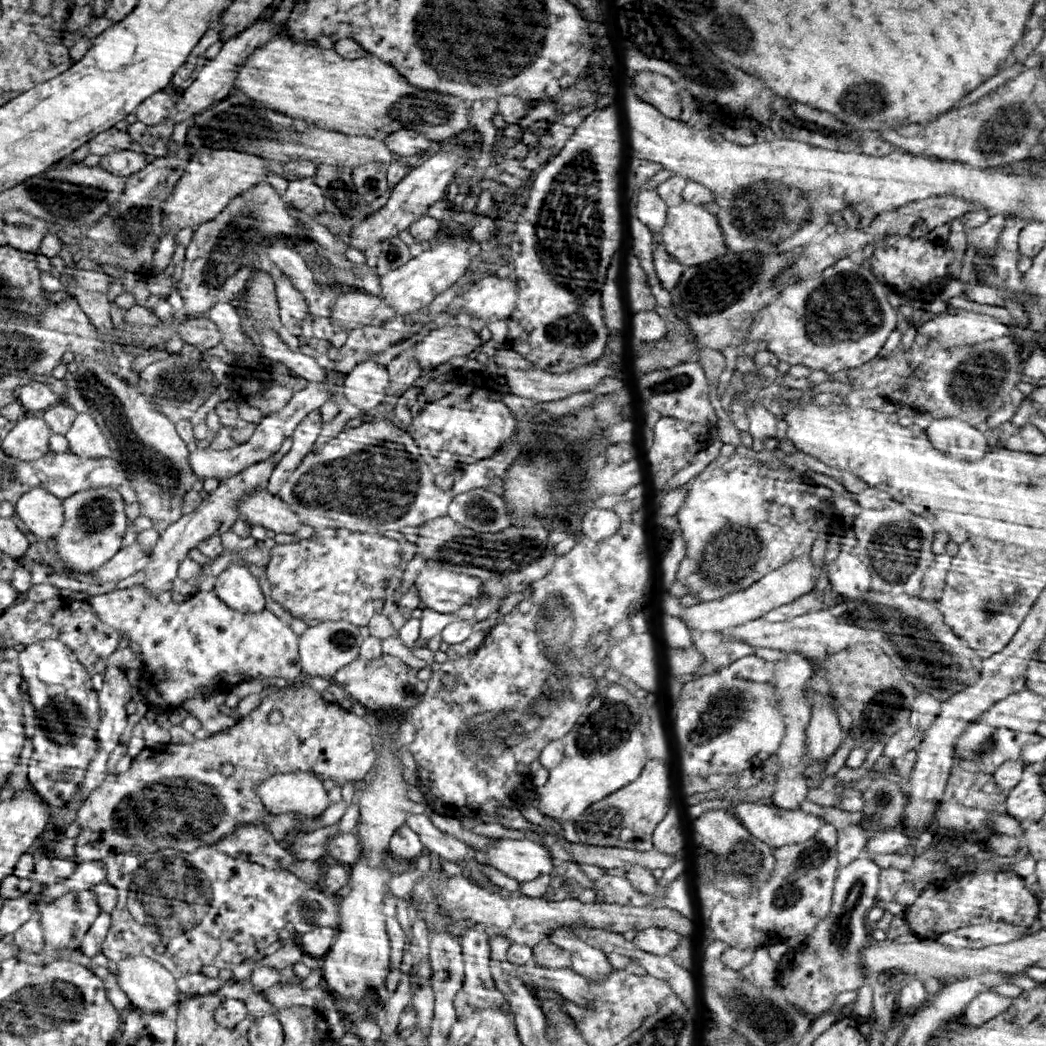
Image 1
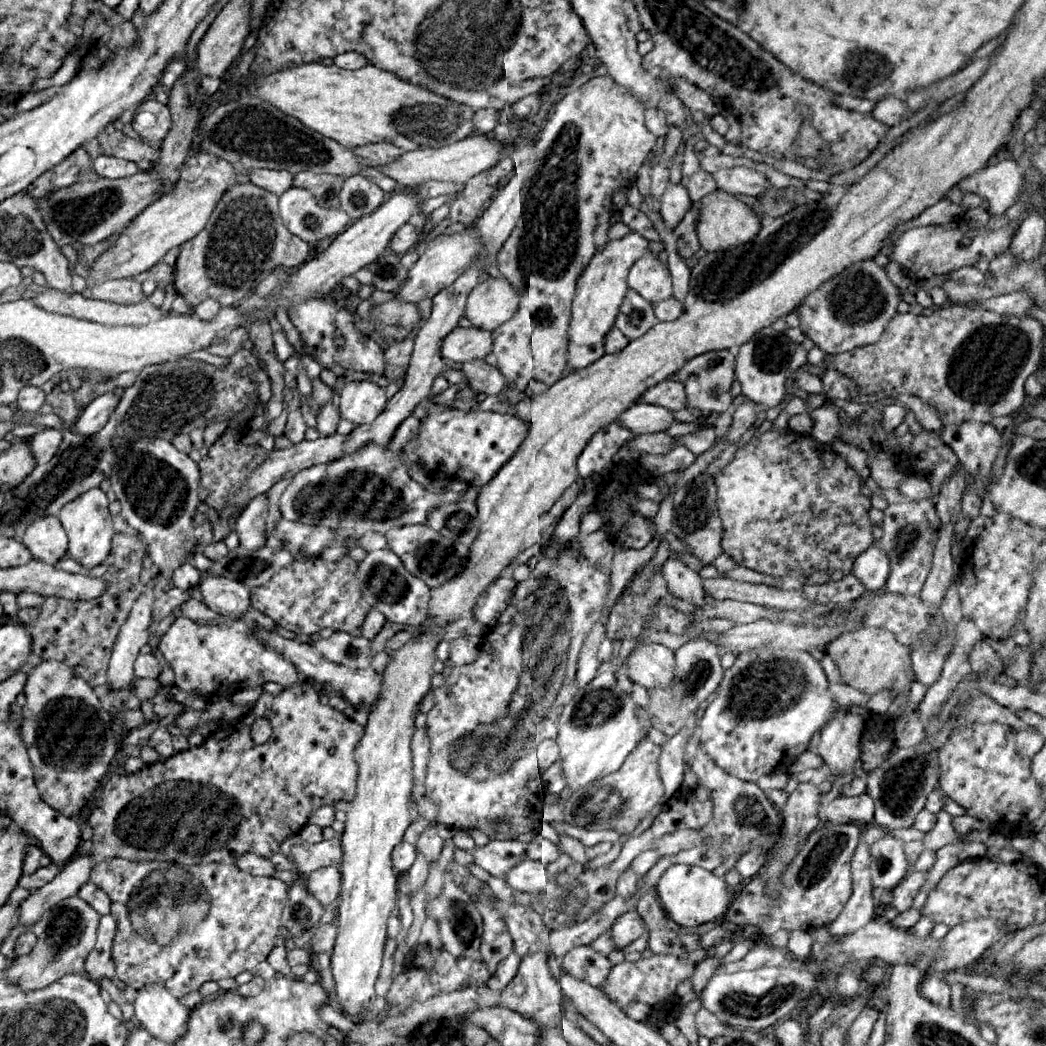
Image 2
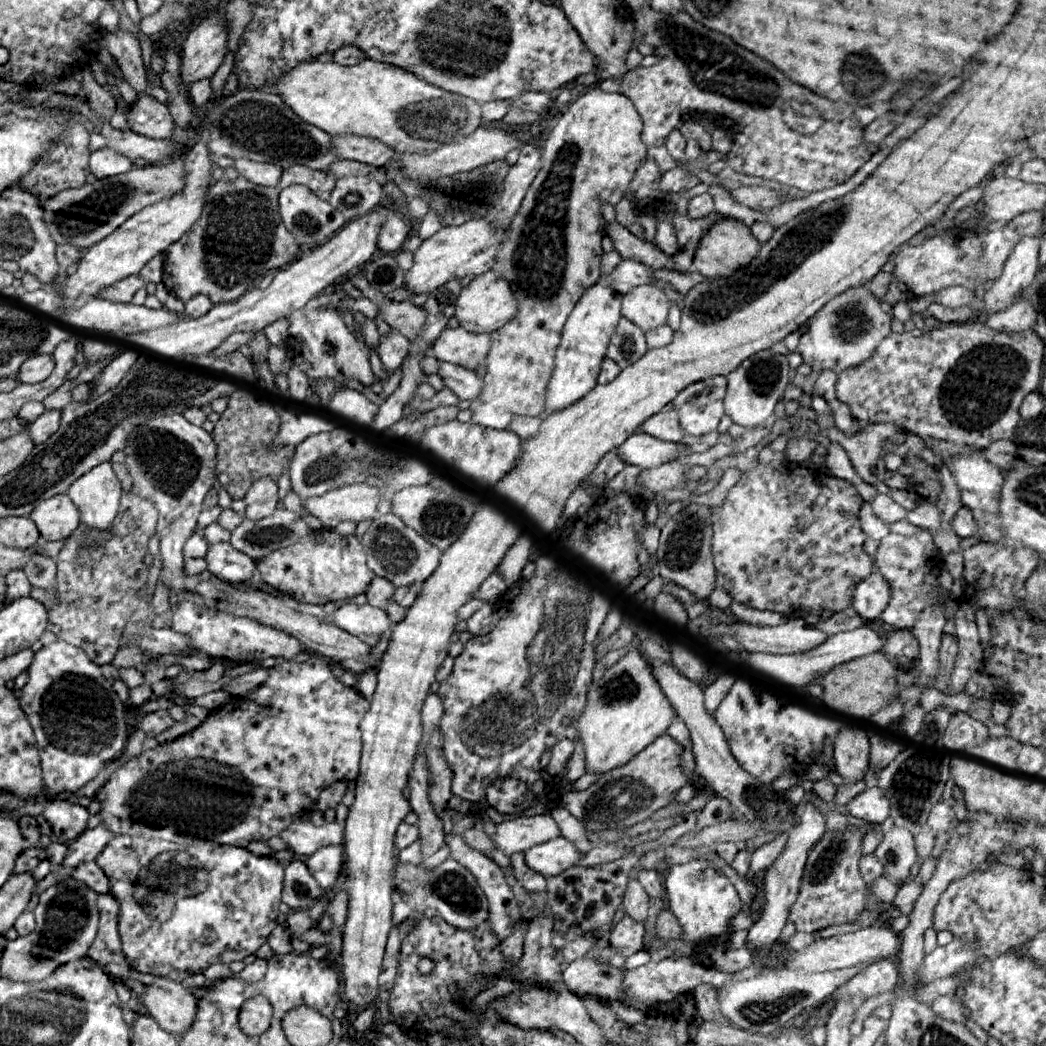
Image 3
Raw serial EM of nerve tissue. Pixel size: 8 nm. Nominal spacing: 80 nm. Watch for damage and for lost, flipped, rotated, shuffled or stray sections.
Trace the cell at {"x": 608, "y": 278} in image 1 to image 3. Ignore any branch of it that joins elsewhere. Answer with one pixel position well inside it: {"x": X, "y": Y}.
{"x": 592, "y": 322}

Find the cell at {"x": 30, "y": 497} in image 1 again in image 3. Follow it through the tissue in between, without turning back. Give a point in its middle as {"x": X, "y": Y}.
{"x": 58, "y": 519}

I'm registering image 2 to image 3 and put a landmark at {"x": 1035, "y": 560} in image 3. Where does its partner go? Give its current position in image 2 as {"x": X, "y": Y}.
{"x": 1041, "y": 534}

